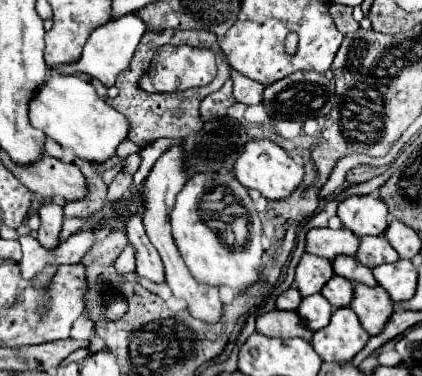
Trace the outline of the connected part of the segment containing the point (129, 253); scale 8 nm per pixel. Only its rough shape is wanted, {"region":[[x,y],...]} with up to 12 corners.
{"region":[[128,244],[116,262],[118,272],[136,270],[136,248]]}

